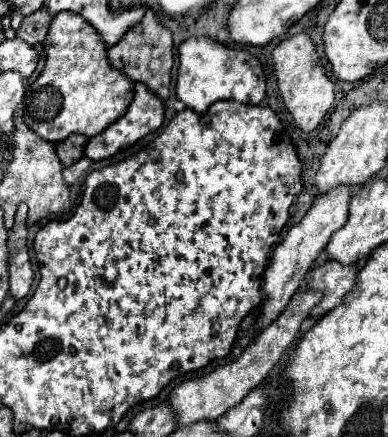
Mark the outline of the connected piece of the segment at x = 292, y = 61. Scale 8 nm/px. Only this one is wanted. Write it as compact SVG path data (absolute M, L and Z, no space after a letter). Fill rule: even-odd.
M295 34L281 40L273 50L273 64L275 64L279 94L287 110L291 112L293 120L303 132L315 130L335 100L335 86L333 80L327 76L325 66L319 60L313 40L307 34Z

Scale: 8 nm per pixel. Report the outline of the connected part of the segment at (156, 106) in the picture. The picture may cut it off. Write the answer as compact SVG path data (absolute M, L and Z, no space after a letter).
M137 82L135 84L135 98L133 98L131 106L127 108L127 112L119 120L115 120L111 126L107 126L101 134L89 138L89 142L85 146L85 156L91 158L91 160L103 160L103 158L113 156L115 152L135 144L139 138L147 136L149 132L155 132L163 124L163 114L165 114L163 100L157 98L145 84Z

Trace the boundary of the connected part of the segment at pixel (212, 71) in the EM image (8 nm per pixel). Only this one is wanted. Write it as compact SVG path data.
M189 38L179 46L179 100L191 110L203 114L213 102L235 100L241 104L259 104L265 96L265 74L261 62L243 48L219 44L213 38Z

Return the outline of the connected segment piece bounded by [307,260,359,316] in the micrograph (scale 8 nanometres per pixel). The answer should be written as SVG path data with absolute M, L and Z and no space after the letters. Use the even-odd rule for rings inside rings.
M327 260L323 266L315 268L311 272L311 282L307 282L307 286L325 292L325 296L315 306L311 316L321 316L321 314L329 312L331 308L339 306L343 302L343 296L355 288L357 272L359 272L357 262L345 266L337 260Z

